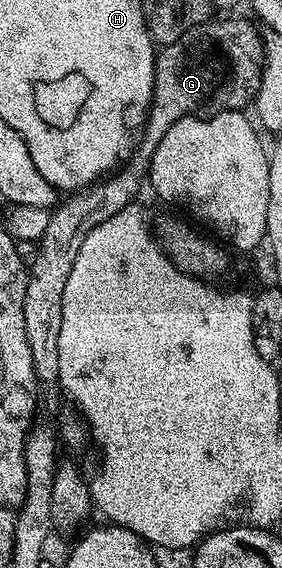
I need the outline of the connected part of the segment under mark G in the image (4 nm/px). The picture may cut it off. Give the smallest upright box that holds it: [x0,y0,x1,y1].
[22,18,264,383]

